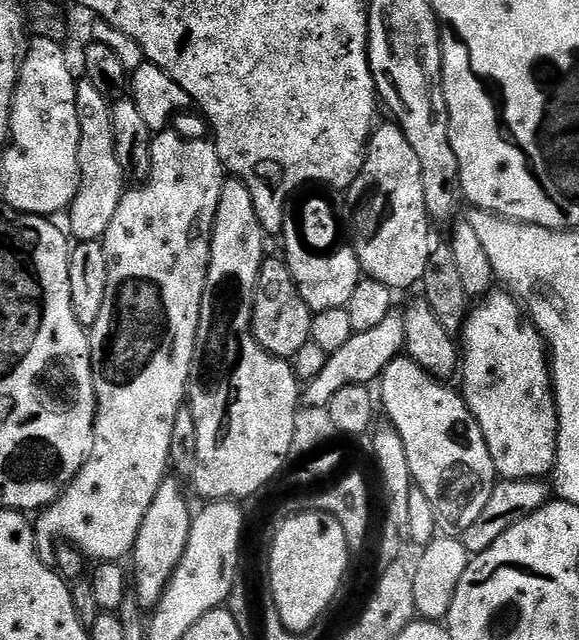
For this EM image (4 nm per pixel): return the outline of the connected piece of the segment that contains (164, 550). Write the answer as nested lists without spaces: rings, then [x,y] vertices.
[[[172,477],[165,478],[158,489],[146,517],[140,523],[136,544],[132,547],[130,564],[136,570],[136,595],[147,609],[155,608],[168,587],[168,578],[182,561],[182,553],[188,544],[188,534],[192,528],[193,512],[188,511],[188,503]]]

